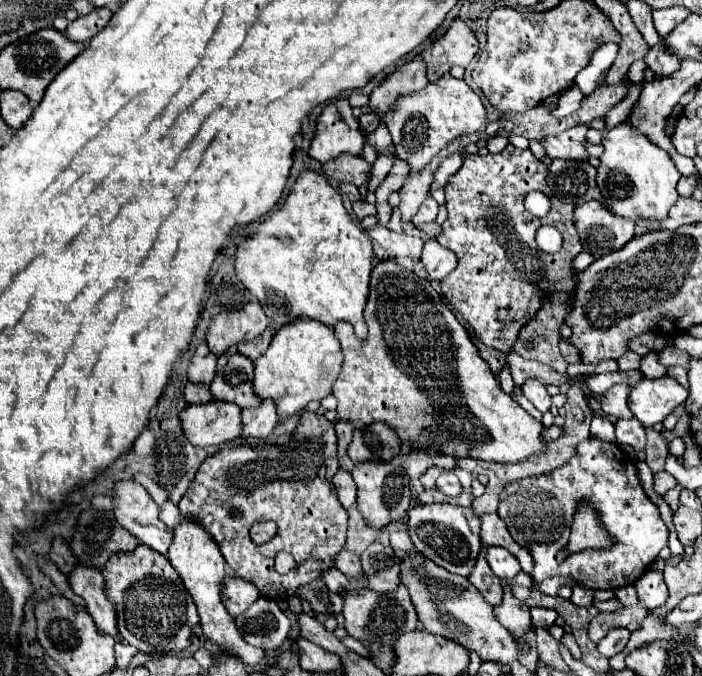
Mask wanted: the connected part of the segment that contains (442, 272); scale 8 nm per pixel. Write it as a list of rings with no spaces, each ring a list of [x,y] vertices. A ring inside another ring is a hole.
[[[430,239],[424,243],[422,263],[424,263],[424,267],[432,279],[442,281],[456,267],[456,261],[458,261],[456,255],[450,249],[438,245],[438,241]]]

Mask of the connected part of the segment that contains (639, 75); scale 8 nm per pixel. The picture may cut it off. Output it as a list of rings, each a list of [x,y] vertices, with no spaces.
[[[644,61],[634,62],[629,69],[629,79],[632,83],[642,83],[644,72],[647,69],[646,63]]]

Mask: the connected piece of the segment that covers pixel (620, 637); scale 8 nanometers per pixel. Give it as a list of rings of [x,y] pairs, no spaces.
[[[612,629],[604,639],[598,641],[598,651],[604,657],[612,659],[616,653],[624,651],[628,639],[630,639],[630,631],[628,629]]]

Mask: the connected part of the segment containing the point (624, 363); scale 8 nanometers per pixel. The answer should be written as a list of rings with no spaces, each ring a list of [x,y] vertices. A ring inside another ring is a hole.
[[[626,351],[626,353],[622,355],[622,359],[618,359],[618,367],[620,367],[622,371],[640,367],[640,355],[636,355],[634,351]]]

